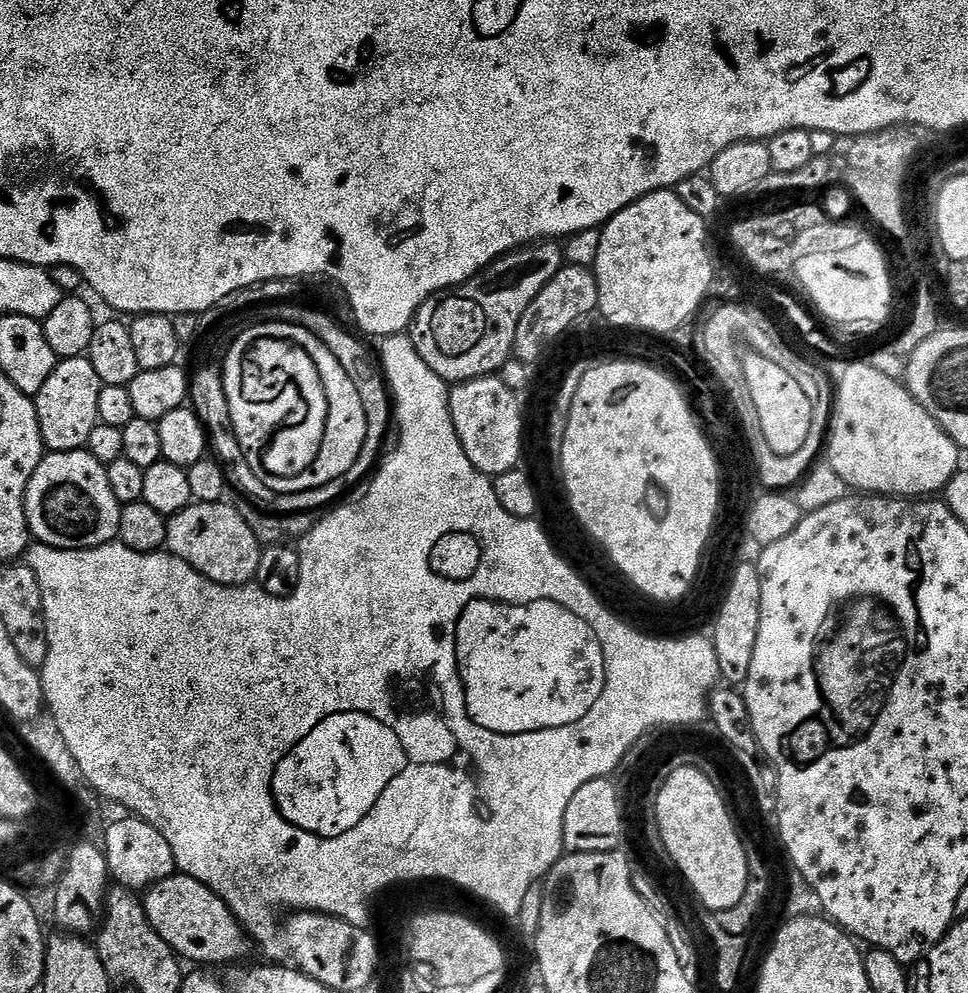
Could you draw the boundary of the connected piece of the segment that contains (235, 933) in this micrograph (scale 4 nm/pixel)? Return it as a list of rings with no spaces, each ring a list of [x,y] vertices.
[[[173,874],[147,889],[143,893],[142,899],[148,921],[154,926],[154,930],[158,930],[160,937],[174,949],[177,956],[185,961],[193,960],[196,963],[193,965],[196,966],[212,966],[208,964],[230,964],[229,966],[232,966],[240,962],[235,962],[235,960],[240,960],[247,954],[250,940],[243,926],[236,919],[234,913],[228,909],[228,903],[221,900],[202,882],[183,874]]]

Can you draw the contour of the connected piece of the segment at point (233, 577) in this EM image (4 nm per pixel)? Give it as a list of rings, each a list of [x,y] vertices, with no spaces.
[[[228,502],[218,504],[191,503],[181,512],[168,520],[167,551],[180,560],[185,560],[190,567],[198,570],[206,578],[216,584],[224,584],[227,588],[243,588],[256,580],[256,571],[260,565],[262,543],[256,537],[256,532],[244,521],[244,516],[236,508],[231,508]]]

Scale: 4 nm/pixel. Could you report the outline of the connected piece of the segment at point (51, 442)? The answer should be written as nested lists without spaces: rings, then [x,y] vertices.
[[[69,356],[57,363],[46,378],[46,386],[36,395],[36,413],[48,452],[74,452],[83,449],[90,434],[100,423],[98,400],[101,390],[98,370],[84,356]]]

